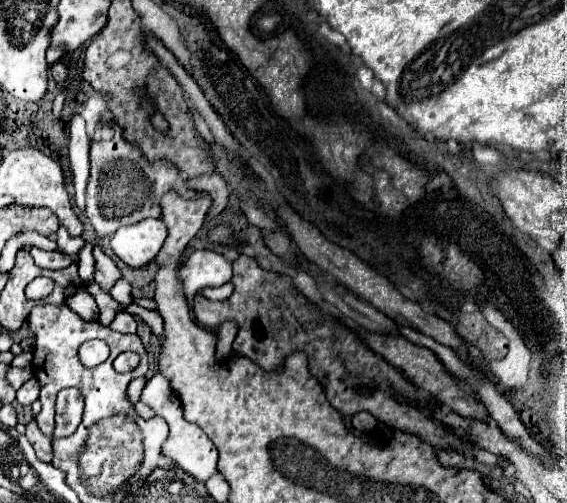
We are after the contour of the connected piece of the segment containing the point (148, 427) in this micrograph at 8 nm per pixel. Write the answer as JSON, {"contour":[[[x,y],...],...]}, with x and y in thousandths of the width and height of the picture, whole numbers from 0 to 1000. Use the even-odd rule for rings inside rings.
{"contour":[[[240,827],[240,847],[250,859],[250,883],[254,883],[254,915],[243,930],[243,942],[261,942],[272,930],[300,930],[303,915],[286,903],[286,883],[296,871],[296,843],[289,831],[265,831],[250,835]]]}

